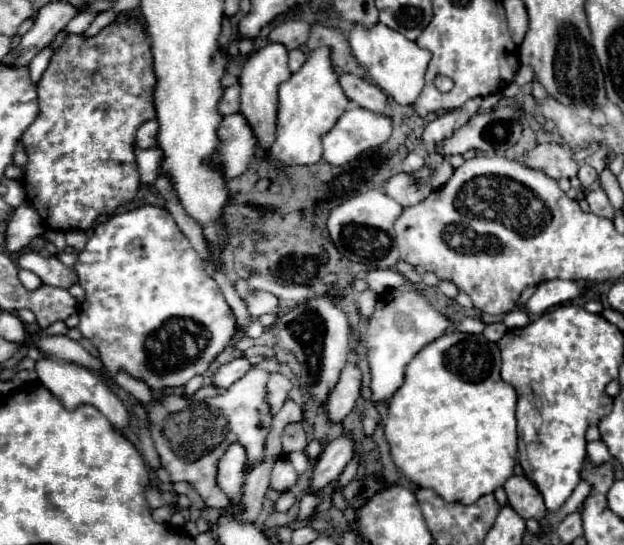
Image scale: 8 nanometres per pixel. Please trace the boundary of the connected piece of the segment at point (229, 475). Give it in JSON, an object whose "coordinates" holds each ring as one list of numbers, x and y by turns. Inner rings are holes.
{"coordinates":[[232,444,218,464,218,486,230,496,232,508,238,506,242,486,246,480,246,452,240,444]]}

